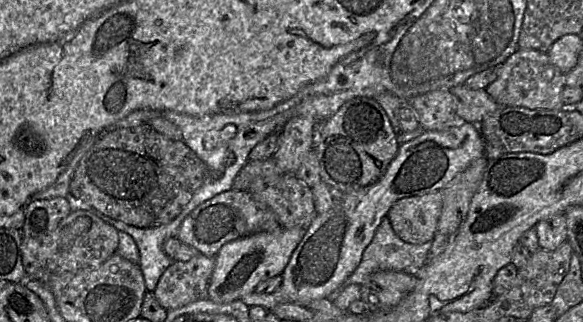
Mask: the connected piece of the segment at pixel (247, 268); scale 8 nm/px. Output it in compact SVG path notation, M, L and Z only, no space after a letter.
M307 227L281 228L259 232L224 244L214 256L214 268L207 287L207 299L229 303L253 292L262 281L281 275Z

